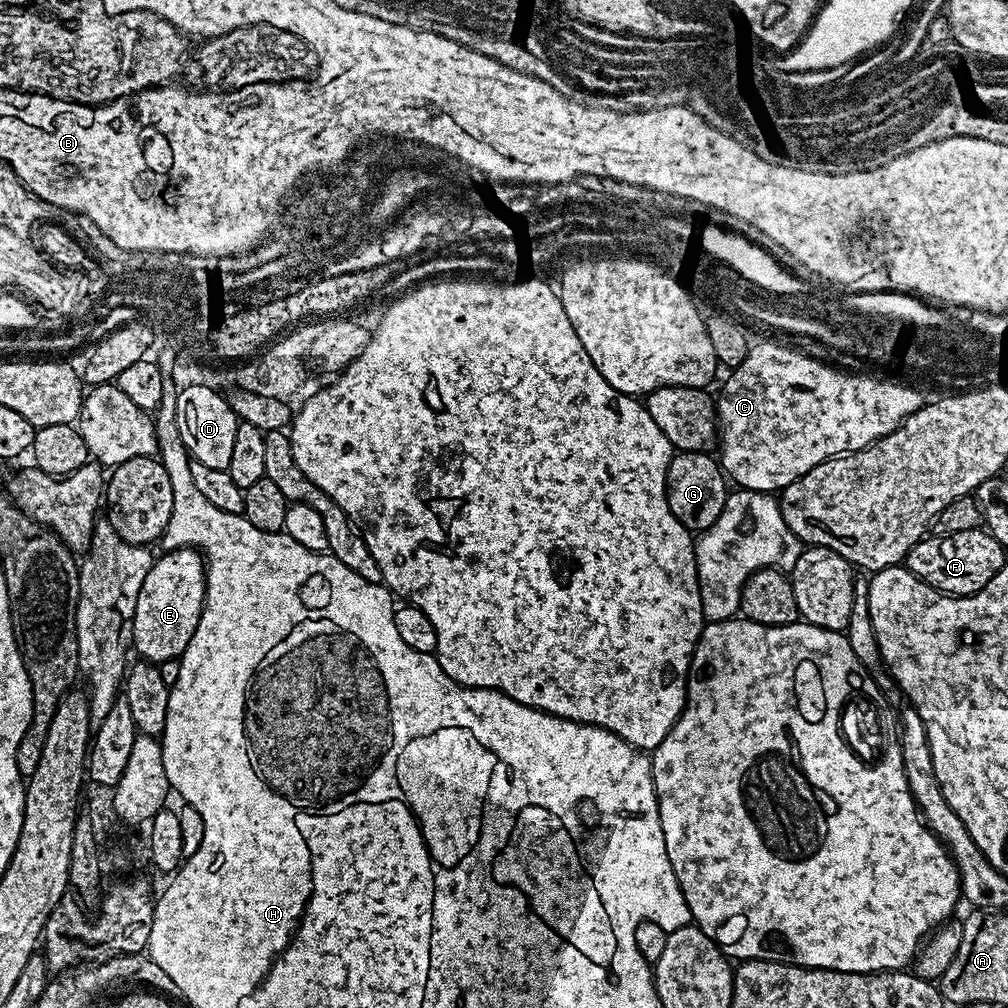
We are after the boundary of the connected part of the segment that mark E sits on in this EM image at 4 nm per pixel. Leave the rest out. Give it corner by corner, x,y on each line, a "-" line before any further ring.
173,548
163,555
161,560
160,557
153,559
150,574
146,574
146,582
142,582
142,594
138,594
132,627
132,648
135,655
159,665
179,658
186,646
190,646
190,638
194,638
194,630
198,630
198,618
204,609
206,594
206,561
195,548

